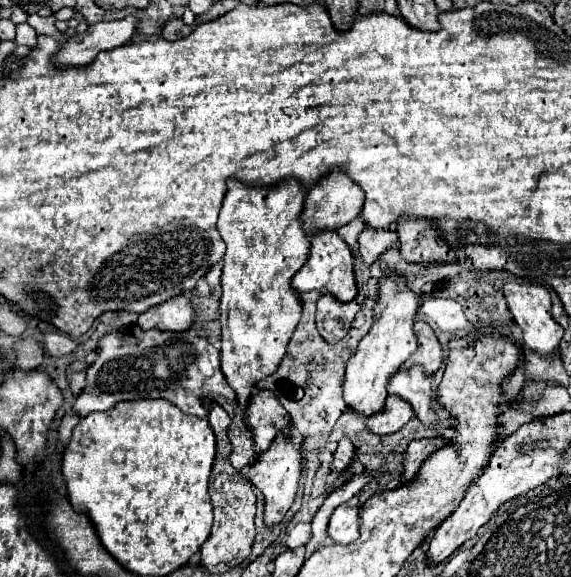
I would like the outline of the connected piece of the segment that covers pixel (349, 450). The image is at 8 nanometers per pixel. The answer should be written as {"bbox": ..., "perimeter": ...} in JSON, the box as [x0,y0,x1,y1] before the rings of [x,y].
{"bbox":[330,439,354,471],"perimeter":[[[342,439],[338,443],[338,449],[334,453],[334,461],[330,465],[332,471],[344,471],[350,465],[352,457],[354,457],[354,445],[352,445],[352,441],[350,439]]]}

